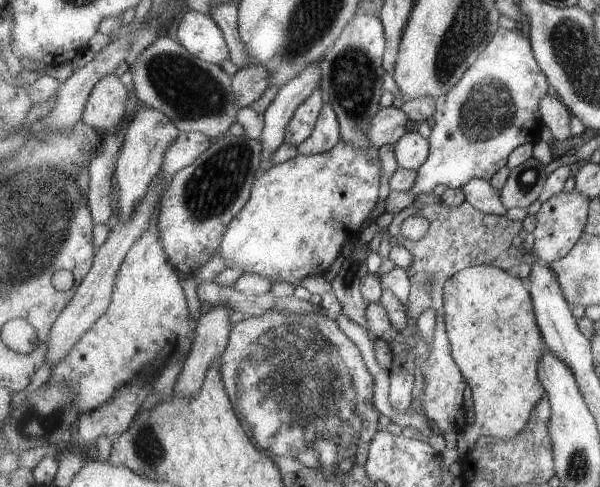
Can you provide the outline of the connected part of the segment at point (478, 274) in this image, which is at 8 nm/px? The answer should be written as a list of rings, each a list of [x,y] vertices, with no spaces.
[[[491,264],[469,266],[447,282],[445,299],[448,334],[454,346],[454,356],[464,376],[467,376],[476,410],[476,422],[458,433],[457,447],[466,458],[480,437],[493,436],[510,440],[524,432],[535,408],[548,396],[540,378],[540,362],[544,360],[548,348],[537,317],[531,287],[516,272],[502,270]]]

